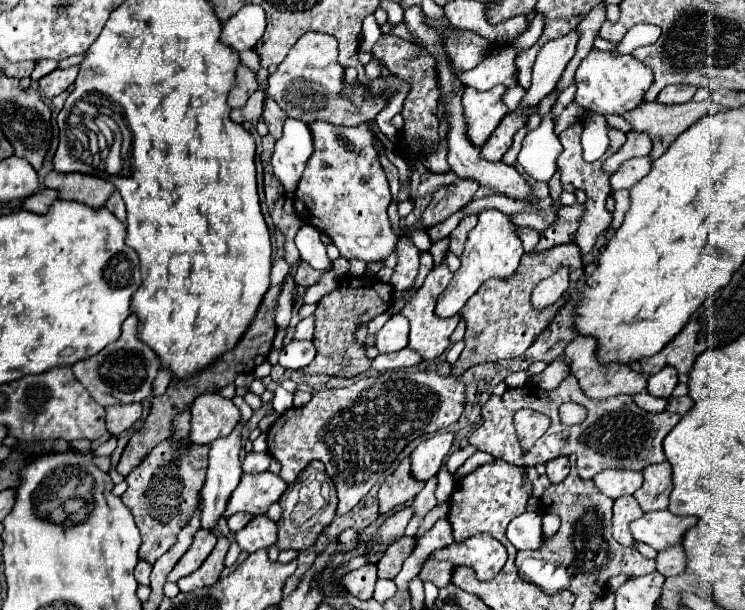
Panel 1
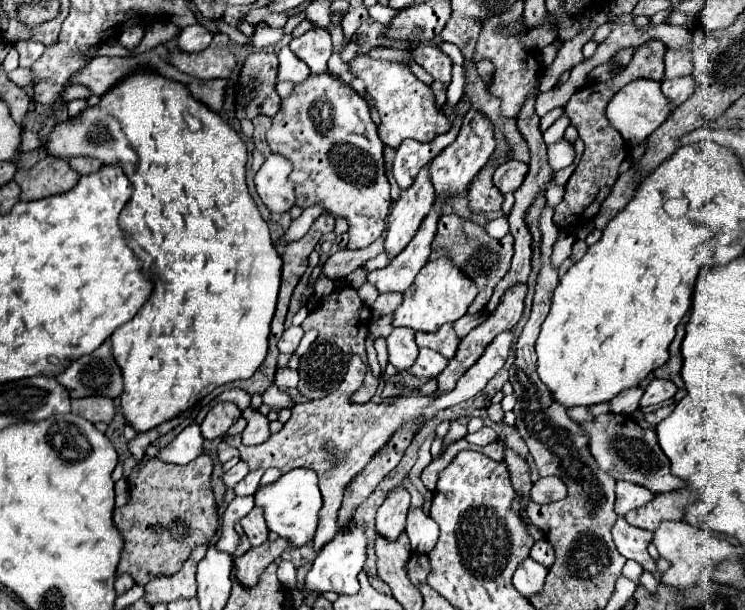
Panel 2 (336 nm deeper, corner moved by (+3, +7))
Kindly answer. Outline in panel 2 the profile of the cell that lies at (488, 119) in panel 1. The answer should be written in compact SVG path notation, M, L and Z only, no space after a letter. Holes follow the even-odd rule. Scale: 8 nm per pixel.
M470 109L462 119L462 129L456 141L448 145L446 149L442 149L440 157L432 159L430 179L432 179L436 193L448 193L448 197L462 193L470 185L474 175L488 163L494 149L496 149L496 139L494 139L494 129L492 129L490 119L482 111Z

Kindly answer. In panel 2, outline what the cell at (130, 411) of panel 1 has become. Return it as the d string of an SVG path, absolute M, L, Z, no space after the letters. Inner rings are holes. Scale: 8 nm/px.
M84 397L72 401L72 413L84 417L90 423L110 423L116 415L114 399L110 397Z

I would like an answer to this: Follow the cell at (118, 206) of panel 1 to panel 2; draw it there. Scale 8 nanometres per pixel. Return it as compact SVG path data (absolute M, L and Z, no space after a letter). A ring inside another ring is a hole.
M74 157L70 159L70 167L80 175L90 175L90 173L96 173L102 167L102 163L92 157Z

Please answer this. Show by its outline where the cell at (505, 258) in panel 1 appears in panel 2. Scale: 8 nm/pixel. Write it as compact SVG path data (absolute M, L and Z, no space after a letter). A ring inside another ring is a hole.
M450 257L428 261L406 291L402 305L394 311L394 327L404 325L416 331L436 331L440 325L452 323L462 317L476 295L478 287L474 279L470 279Z

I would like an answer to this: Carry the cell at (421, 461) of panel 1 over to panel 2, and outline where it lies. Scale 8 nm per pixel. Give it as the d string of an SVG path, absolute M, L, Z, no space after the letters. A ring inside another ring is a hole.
M394 487L384 497L376 513L376 529L386 539L396 539L406 527L406 513L410 509L410 493L404 487Z

